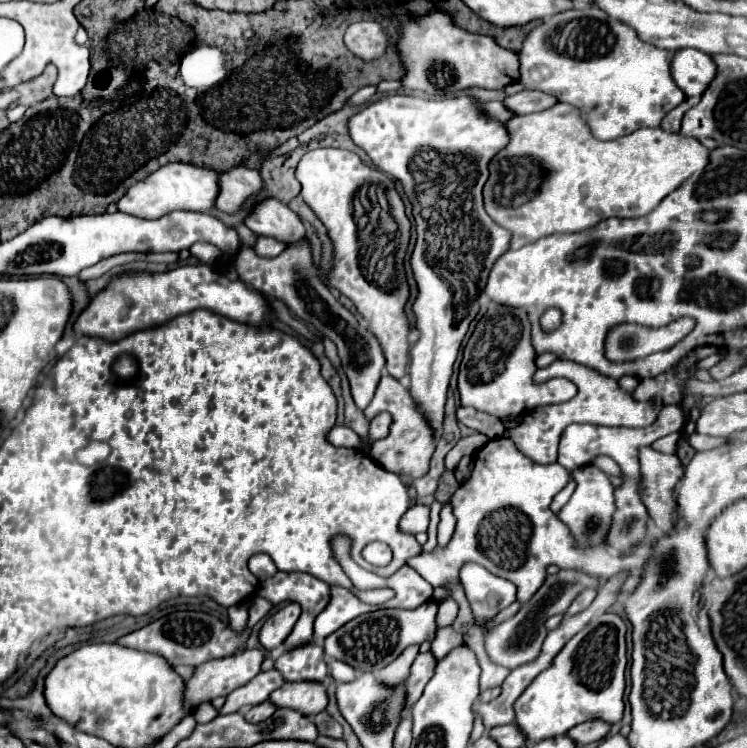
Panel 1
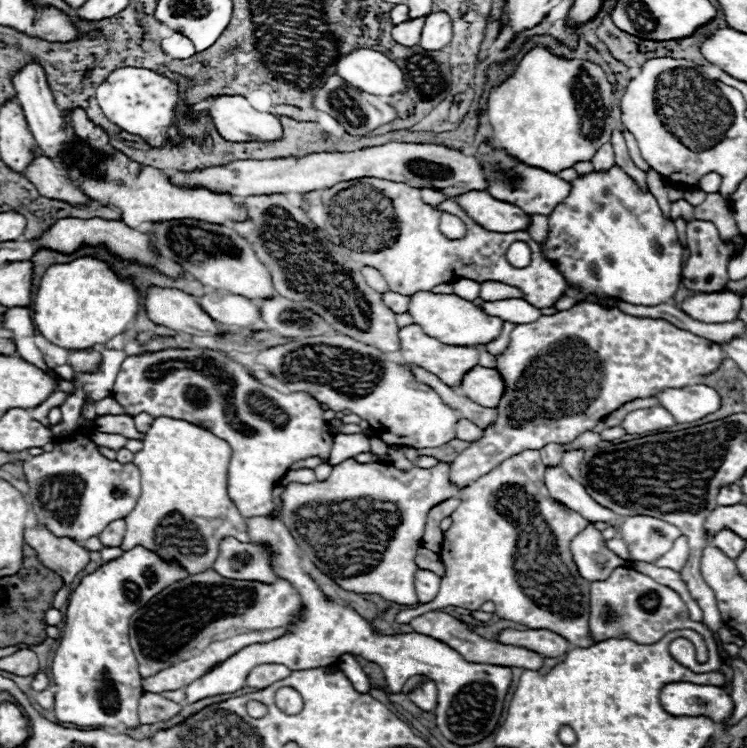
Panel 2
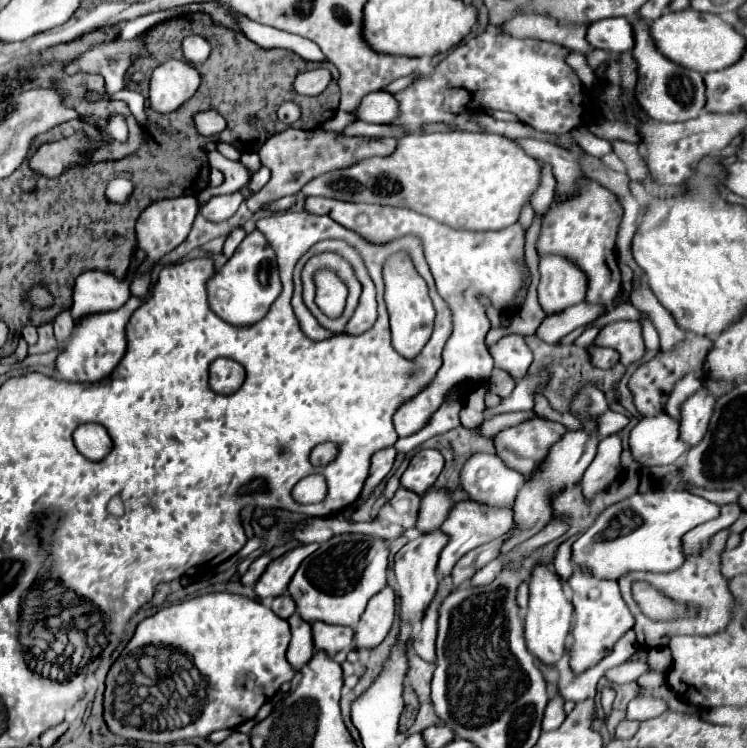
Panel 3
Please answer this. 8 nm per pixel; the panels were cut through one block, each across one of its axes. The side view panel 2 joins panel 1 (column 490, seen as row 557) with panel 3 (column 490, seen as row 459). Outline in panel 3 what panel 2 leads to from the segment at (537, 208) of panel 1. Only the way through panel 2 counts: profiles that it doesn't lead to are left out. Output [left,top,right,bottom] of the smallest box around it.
[302,132,538,230]

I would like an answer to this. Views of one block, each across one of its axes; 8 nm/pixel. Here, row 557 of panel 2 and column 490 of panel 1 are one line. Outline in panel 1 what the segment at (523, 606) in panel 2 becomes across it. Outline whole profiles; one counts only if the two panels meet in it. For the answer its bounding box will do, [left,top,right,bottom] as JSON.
[408,436,648,604]

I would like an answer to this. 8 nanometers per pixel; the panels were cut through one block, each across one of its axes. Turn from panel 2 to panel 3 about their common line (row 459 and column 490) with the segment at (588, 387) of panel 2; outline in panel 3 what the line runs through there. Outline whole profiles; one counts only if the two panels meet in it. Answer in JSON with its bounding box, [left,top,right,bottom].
[462,454,524,508]

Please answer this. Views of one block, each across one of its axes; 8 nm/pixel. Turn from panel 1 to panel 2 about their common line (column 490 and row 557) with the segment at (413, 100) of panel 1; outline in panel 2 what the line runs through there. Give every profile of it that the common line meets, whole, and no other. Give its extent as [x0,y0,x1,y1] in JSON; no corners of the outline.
[50,538,276,728]

